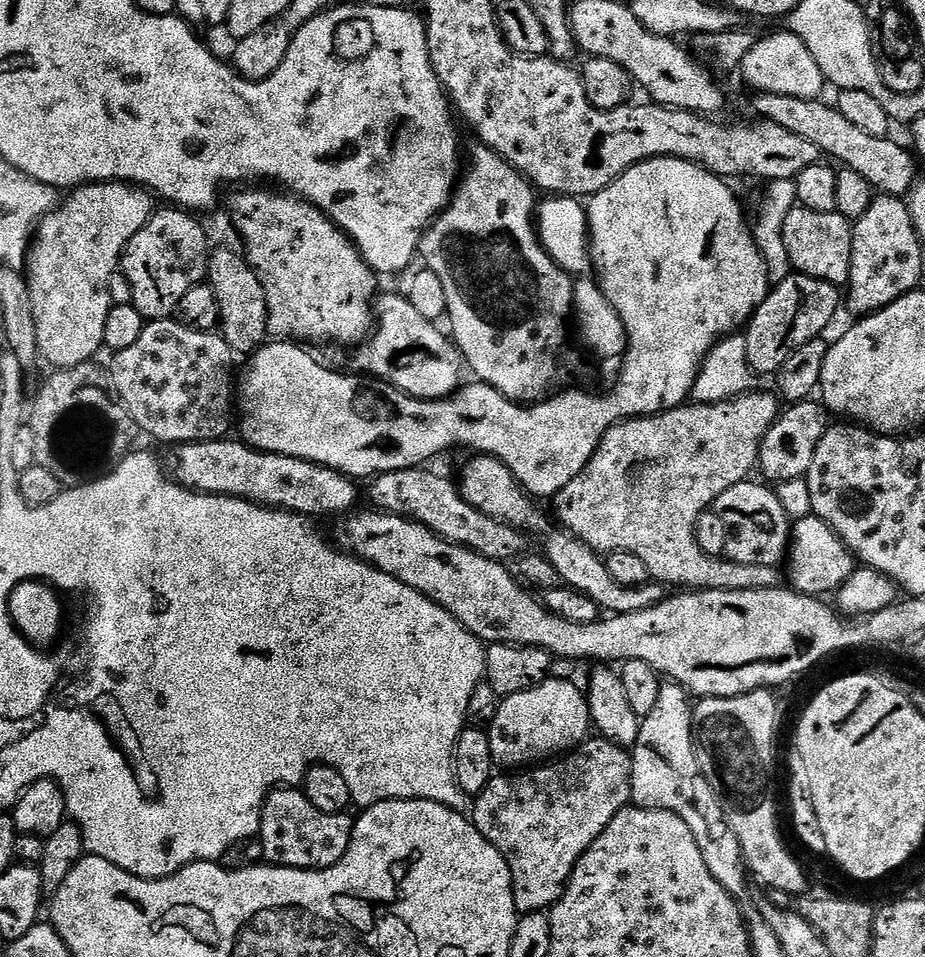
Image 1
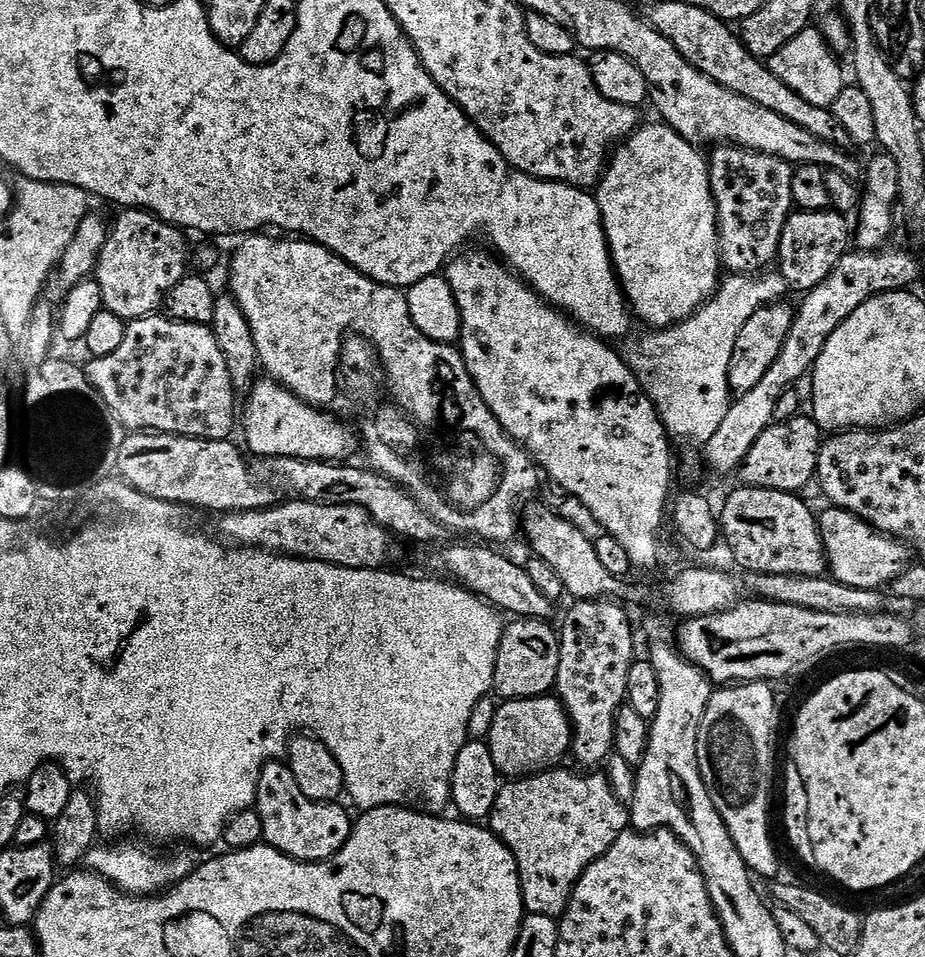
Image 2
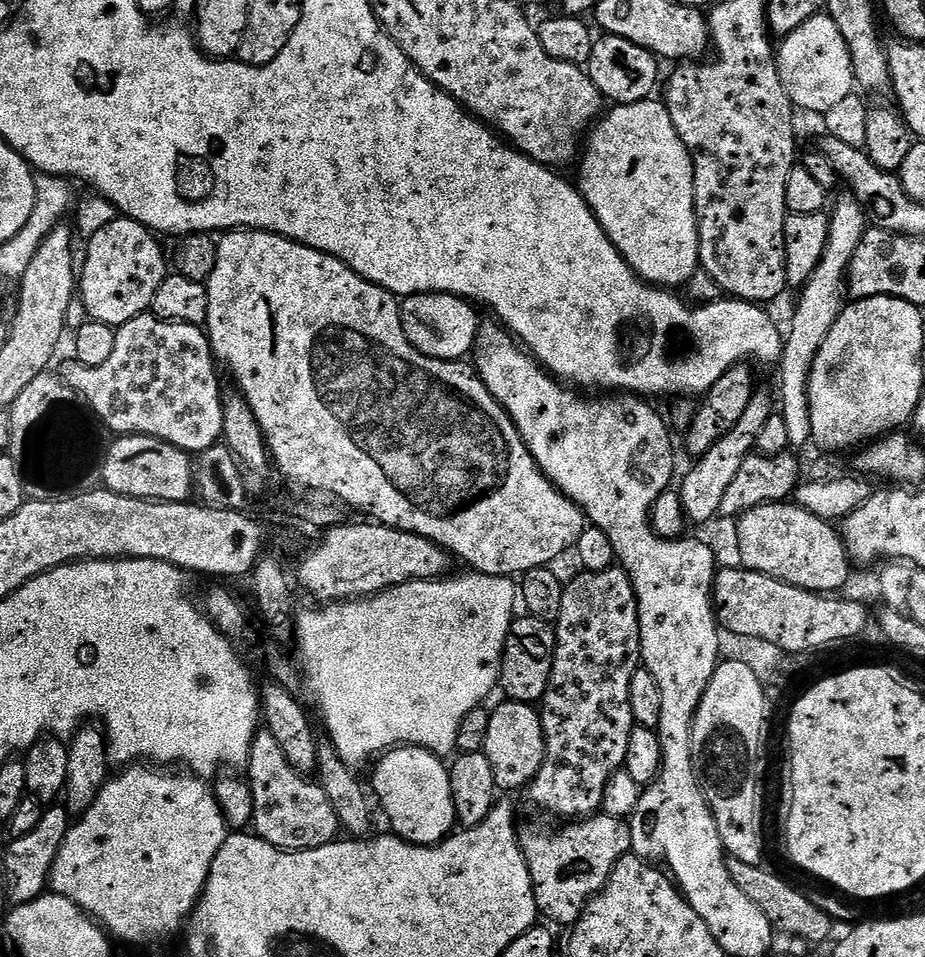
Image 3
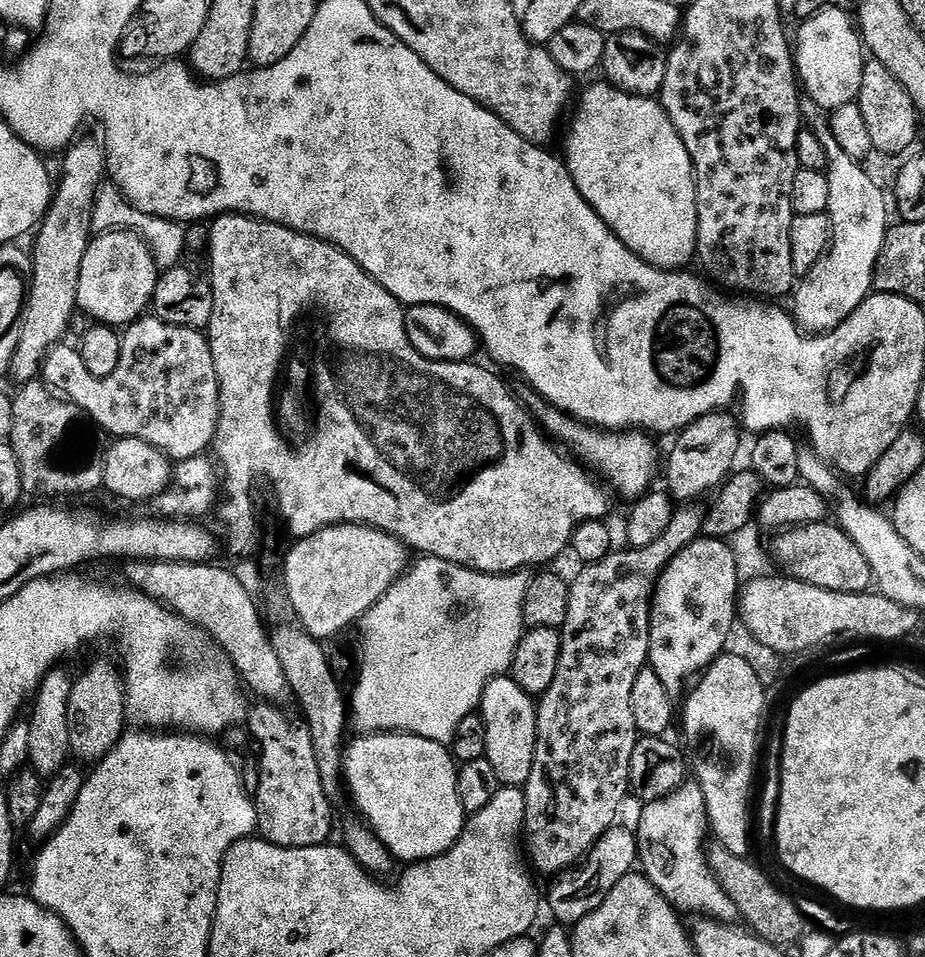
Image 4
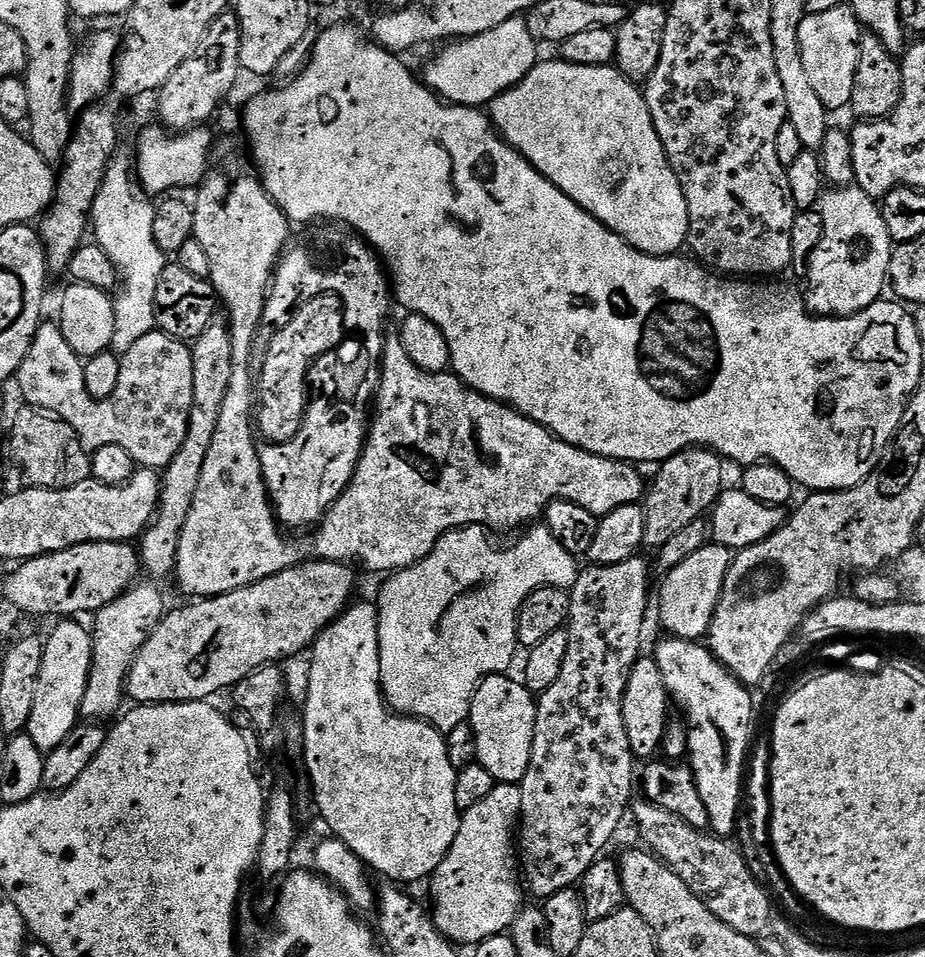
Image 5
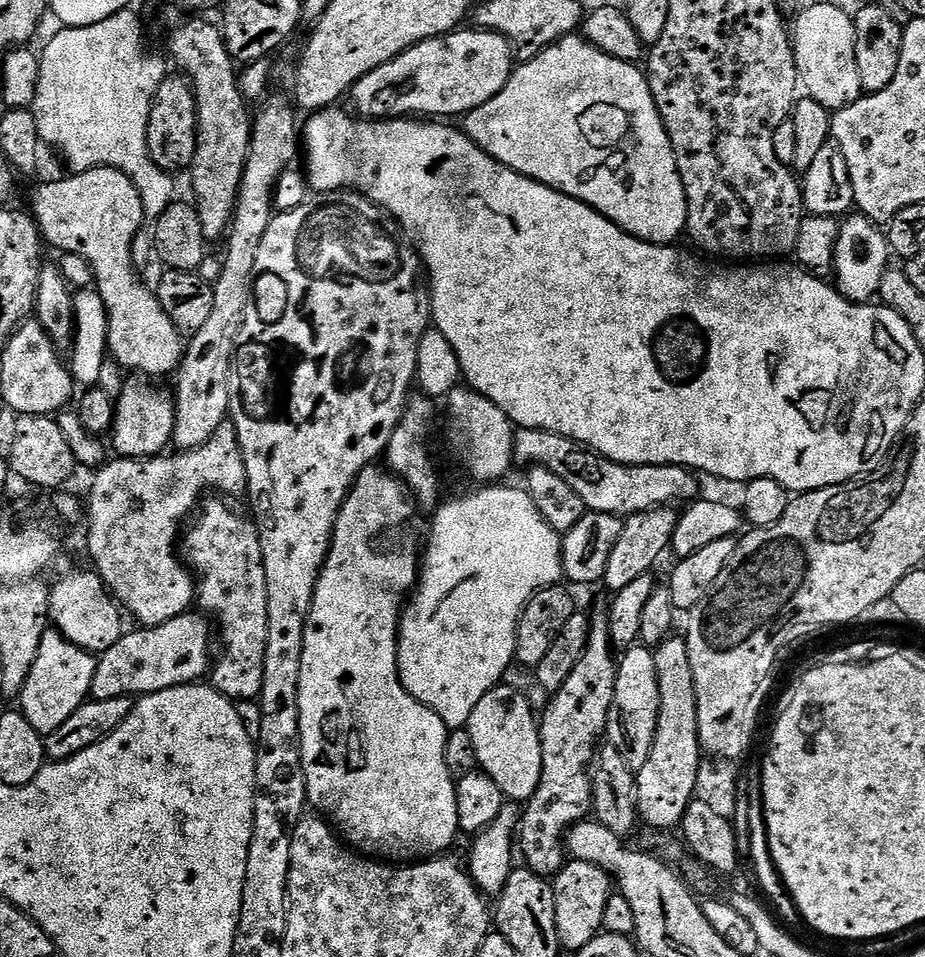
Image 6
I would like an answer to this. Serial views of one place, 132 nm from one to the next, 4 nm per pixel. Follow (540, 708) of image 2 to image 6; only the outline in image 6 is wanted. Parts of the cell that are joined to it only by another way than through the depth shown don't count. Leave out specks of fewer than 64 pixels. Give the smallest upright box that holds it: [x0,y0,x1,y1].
[466,686,542,802]

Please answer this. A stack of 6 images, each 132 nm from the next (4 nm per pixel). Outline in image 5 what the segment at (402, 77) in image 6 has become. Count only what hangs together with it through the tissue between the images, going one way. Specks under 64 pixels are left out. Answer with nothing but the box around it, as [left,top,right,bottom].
[422,15,538,108]

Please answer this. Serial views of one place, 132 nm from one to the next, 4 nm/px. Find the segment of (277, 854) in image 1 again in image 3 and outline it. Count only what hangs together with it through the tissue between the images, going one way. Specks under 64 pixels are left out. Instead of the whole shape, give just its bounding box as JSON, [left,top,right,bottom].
[246,730,341,852]

